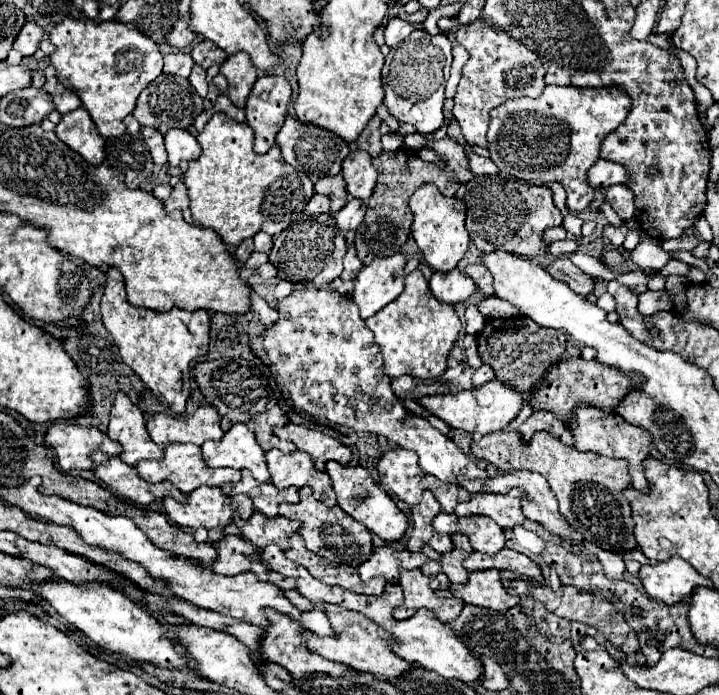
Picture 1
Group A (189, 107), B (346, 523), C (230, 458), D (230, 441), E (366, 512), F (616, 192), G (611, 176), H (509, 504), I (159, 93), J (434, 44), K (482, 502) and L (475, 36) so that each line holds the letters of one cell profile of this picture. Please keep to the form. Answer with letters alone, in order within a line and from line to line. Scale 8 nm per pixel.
A I
B
C D
E
F
G
H K
J
L

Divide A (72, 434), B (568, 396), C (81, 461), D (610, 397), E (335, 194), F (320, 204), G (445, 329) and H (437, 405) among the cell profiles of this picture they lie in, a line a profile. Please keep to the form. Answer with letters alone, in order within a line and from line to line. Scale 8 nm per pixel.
A C
B D
E
F
G
H

